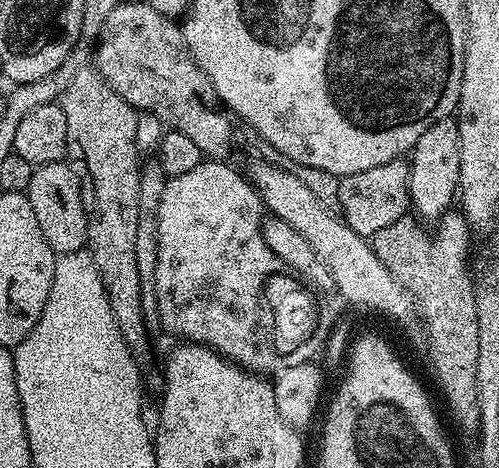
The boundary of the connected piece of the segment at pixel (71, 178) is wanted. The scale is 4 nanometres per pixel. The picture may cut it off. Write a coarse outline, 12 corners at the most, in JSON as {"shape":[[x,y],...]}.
{"shape":[[35,166],[24,193],[55,256],[86,247],[82,182]]}

